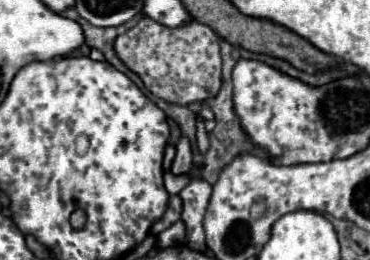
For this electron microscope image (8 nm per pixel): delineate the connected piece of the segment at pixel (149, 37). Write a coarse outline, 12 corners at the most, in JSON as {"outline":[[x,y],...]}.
{"outline":[[143,17],[113,41],[145,87],[175,105],[221,87],[219,37]]}

